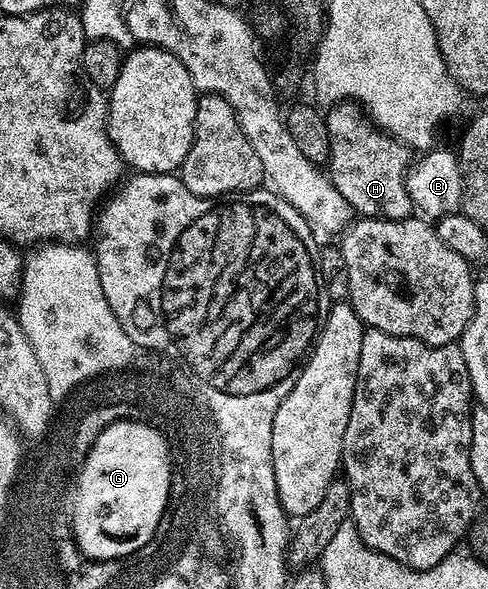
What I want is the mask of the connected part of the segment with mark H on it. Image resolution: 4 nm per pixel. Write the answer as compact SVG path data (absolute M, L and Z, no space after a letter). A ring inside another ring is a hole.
M340 102L325 112L328 128L328 158L325 163L333 186L349 202L352 213L372 220L405 220L412 215L407 193L409 149L393 136L388 136L353 102Z

